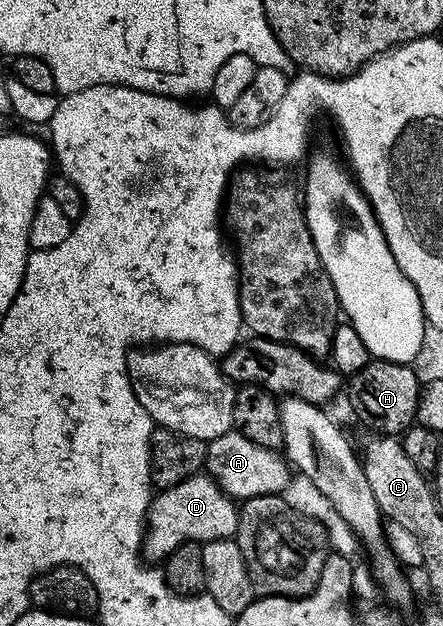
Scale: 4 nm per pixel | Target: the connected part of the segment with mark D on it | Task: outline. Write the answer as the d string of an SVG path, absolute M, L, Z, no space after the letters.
M207 473L191 475L178 485L163 488L153 498L152 505L148 508L144 551L149 560L164 561L183 543L203 545L219 539L233 538L239 520L237 500L231 499L211 475Z

